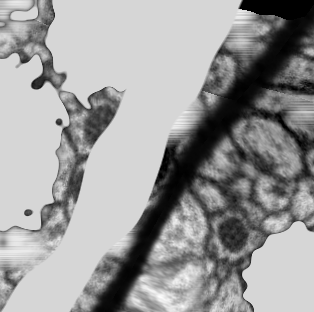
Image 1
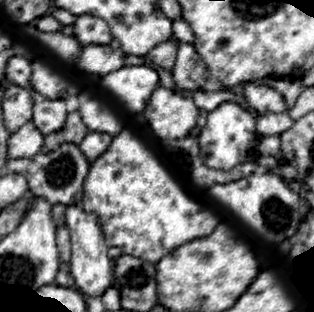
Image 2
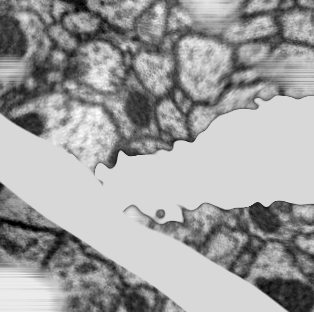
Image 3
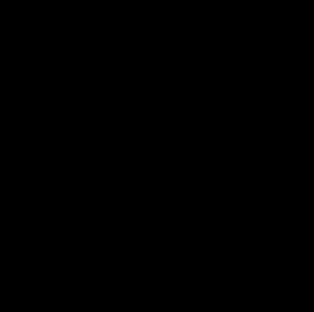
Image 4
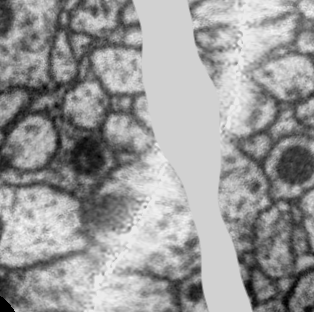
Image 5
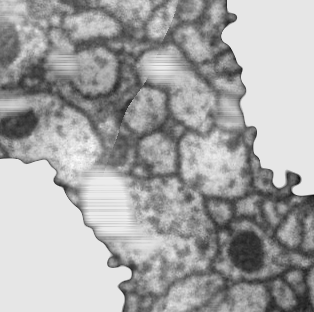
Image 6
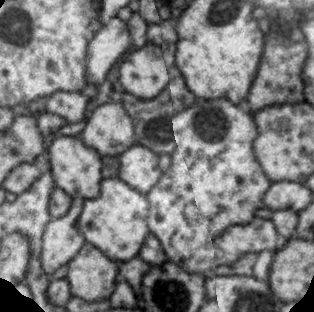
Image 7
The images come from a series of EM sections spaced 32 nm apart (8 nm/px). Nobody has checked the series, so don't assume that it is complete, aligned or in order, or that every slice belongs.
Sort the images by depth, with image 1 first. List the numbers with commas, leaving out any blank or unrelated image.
1, 2, 3, 5, 6, 7

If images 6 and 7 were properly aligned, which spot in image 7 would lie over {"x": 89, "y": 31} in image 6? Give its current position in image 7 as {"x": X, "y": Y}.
{"x": 114, "y": 47}

